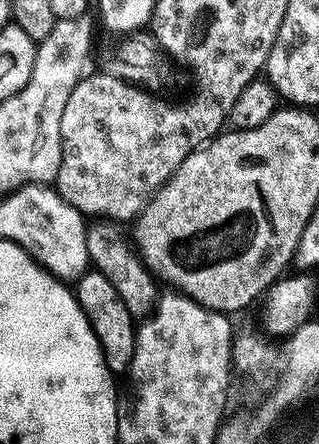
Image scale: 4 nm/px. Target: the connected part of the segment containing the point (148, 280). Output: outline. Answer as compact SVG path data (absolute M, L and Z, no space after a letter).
M104 218L94 219L88 225L87 254L89 262L96 272L103 274L103 278L107 278L107 282L111 282L111 286L115 286L119 298L123 298L123 306L127 306L129 313L134 318L144 318L150 315L157 301L159 284L144 260L141 259L141 253L137 251L130 233L126 229L124 232L121 228L124 227L118 221Z

